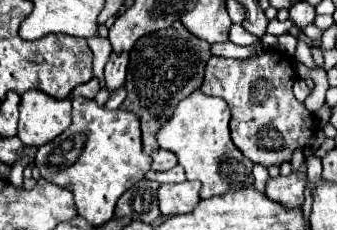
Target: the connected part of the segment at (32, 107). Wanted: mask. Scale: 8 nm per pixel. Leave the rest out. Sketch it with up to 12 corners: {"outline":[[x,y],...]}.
{"outline":[[21,95],[17,136],[43,146],[71,124],[71,100]]}

